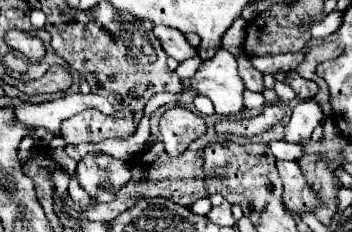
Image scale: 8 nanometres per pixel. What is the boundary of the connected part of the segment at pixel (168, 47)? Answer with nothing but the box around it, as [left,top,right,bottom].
[154,26,198,62]

